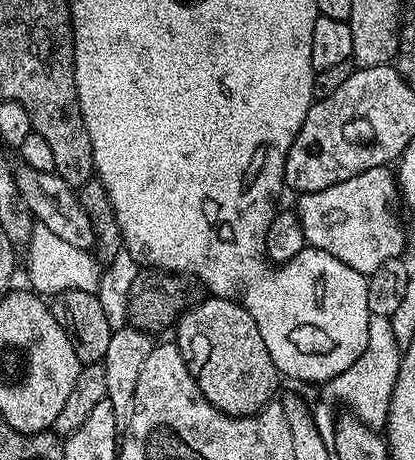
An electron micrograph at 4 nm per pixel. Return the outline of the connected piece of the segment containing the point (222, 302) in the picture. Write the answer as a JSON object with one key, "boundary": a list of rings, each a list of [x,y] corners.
{"boundary":[[[208,296],[207,301],[192,304],[177,322],[178,340],[187,341],[187,370],[193,375],[201,395],[213,407],[231,417],[251,417],[272,404],[281,374],[265,347],[253,315],[238,301]]]}

